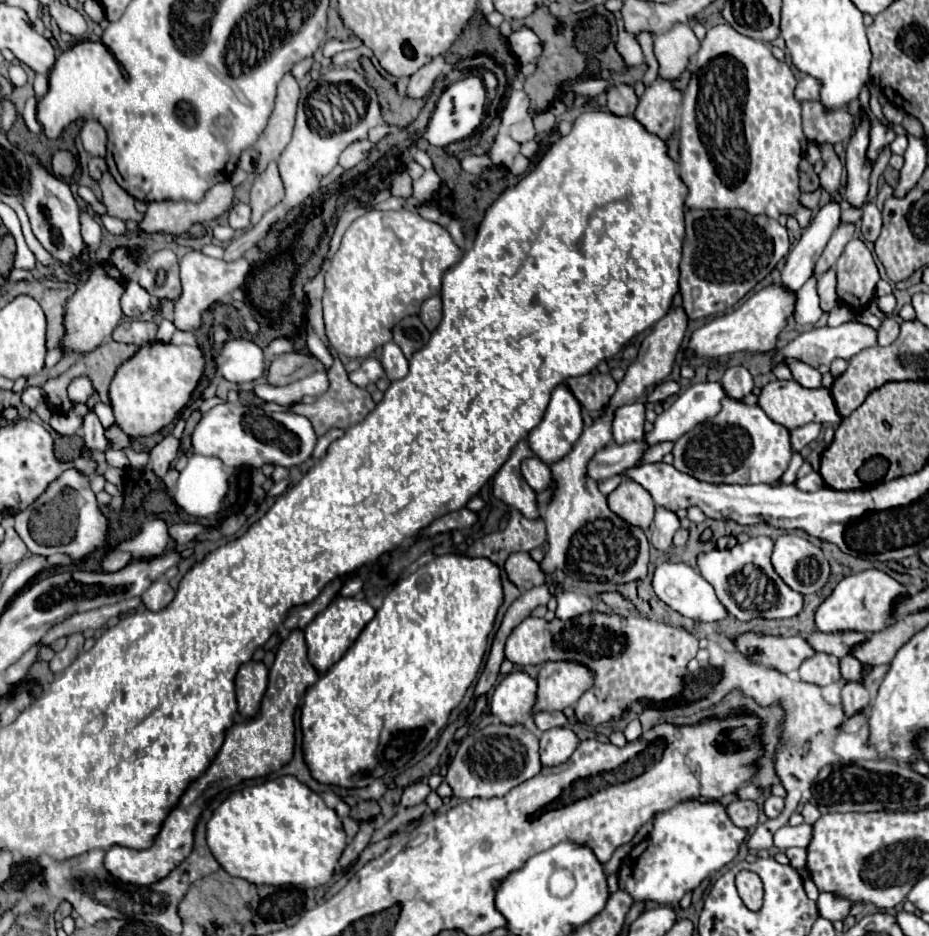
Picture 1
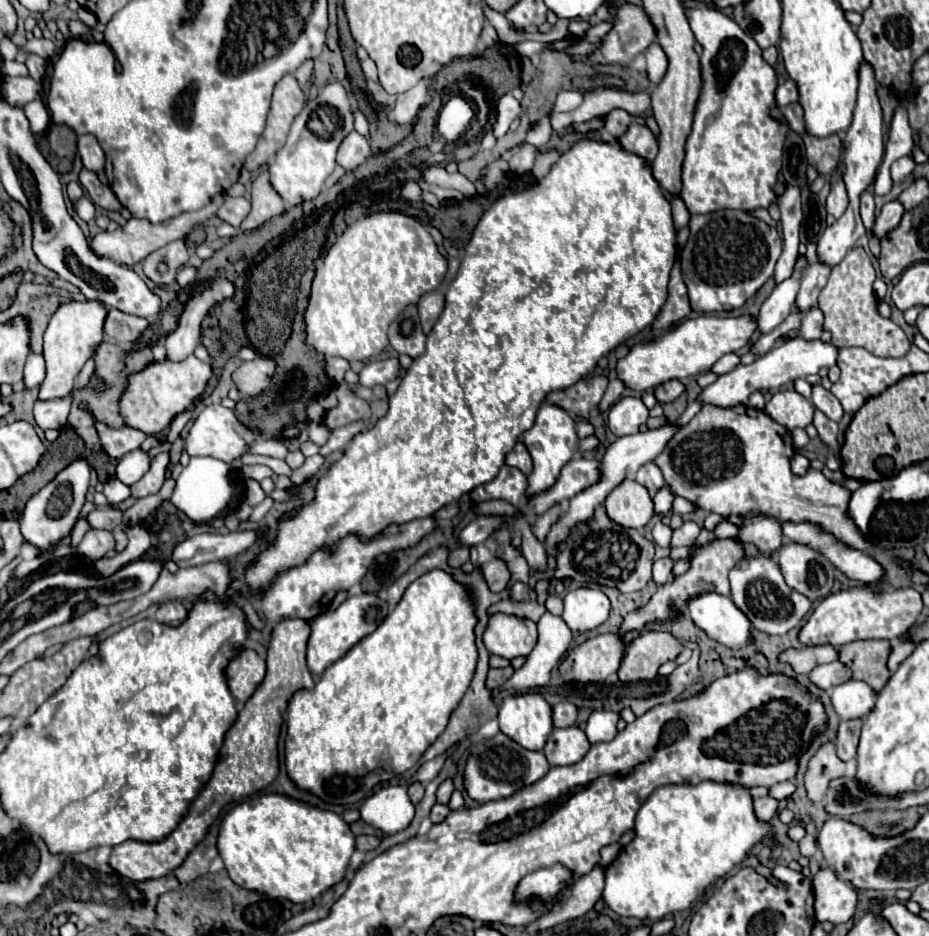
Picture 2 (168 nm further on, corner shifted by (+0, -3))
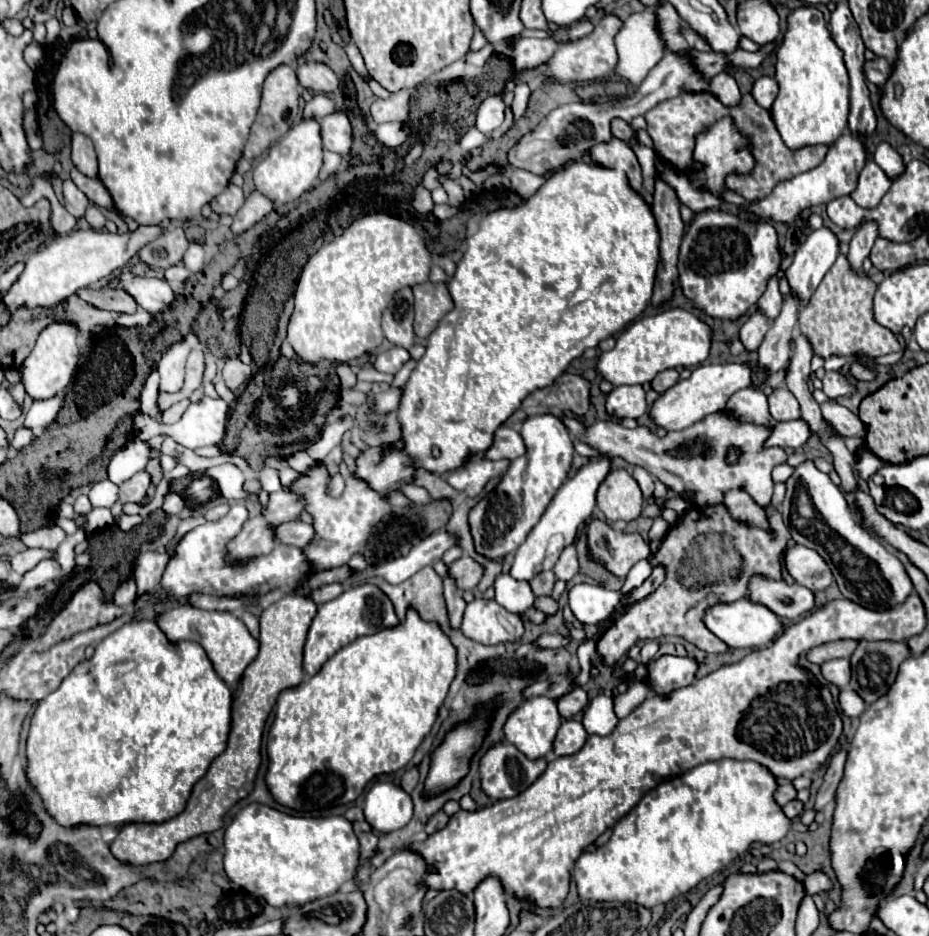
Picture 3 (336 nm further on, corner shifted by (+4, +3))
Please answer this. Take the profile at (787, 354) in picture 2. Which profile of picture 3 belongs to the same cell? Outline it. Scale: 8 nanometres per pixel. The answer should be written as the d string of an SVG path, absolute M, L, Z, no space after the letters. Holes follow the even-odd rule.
M725 363L725 365L699 365L693 369L689 379L677 381L671 389L661 393L657 401L649 409L649 417L657 427L663 427L665 431L677 431L685 429L697 421L701 421L709 413L717 413L725 409L727 399L751 383L753 369L749 365L737 365L737 363Z

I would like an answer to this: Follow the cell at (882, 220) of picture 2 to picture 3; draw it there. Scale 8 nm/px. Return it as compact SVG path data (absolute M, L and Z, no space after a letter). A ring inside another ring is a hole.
M865 223L861 229L857 229L857 233L853 235L851 243L849 243L849 253L847 253L847 261L851 271L855 271L857 275L861 273L861 263L863 259L871 253L873 241L877 239L877 227L875 223Z

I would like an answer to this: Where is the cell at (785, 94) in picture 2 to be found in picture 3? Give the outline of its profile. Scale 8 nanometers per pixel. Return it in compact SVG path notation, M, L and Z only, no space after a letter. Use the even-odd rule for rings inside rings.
M773 77L757 79L755 85L753 85L751 95L763 109L769 109L773 105L773 99L777 97L777 81Z

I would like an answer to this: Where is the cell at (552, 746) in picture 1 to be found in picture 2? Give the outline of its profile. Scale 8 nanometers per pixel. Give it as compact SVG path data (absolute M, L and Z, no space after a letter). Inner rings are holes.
M565 727L565 729L553 729L543 753L549 761L549 765L573 765L589 751L591 743L579 727Z

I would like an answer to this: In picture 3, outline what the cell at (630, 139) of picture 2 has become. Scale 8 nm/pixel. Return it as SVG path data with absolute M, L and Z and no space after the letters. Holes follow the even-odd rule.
M615 137L609 143L599 143L597 147L591 149L591 161L593 161L593 165L601 165L601 167L609 167L609 169L621 169L627 175L629 187L633 191L637 191L639 195L643 193L641 167L639 167L639 161L637 161L633 149L627 143L615 139Z

